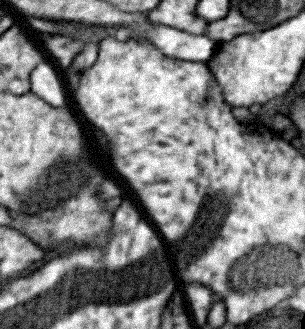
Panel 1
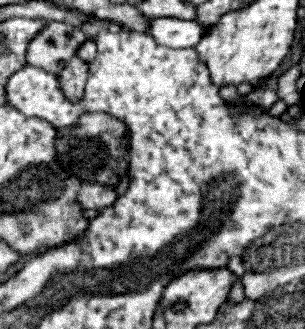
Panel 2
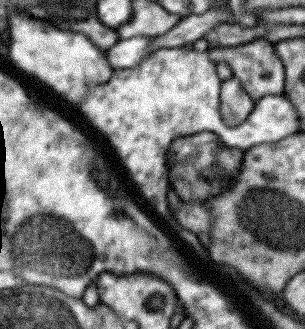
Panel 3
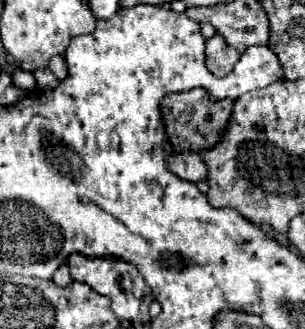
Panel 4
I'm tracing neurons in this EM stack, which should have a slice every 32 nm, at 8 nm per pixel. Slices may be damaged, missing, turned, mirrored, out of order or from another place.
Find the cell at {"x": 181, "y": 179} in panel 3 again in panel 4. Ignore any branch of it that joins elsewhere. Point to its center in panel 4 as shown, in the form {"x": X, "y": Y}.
{"x": 194, "y": 121}

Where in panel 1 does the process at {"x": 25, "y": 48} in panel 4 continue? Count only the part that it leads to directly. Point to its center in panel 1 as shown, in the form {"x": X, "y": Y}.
{"x": 255, "y": 68}

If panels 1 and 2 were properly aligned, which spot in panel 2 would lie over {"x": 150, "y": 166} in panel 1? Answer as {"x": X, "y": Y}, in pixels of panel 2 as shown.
{"x": 155, "y": 156}

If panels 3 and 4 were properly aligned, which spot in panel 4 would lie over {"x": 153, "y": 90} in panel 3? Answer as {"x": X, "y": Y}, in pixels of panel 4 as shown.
{"x": 138, "y": 44}

